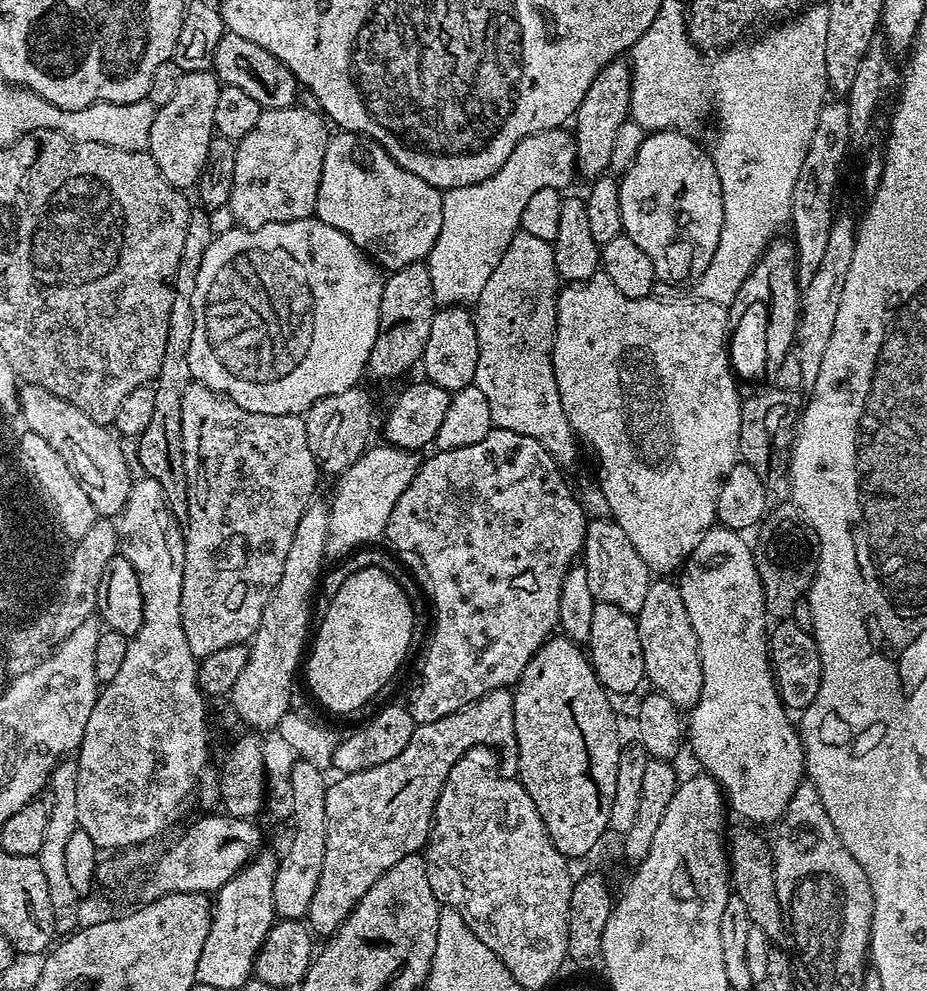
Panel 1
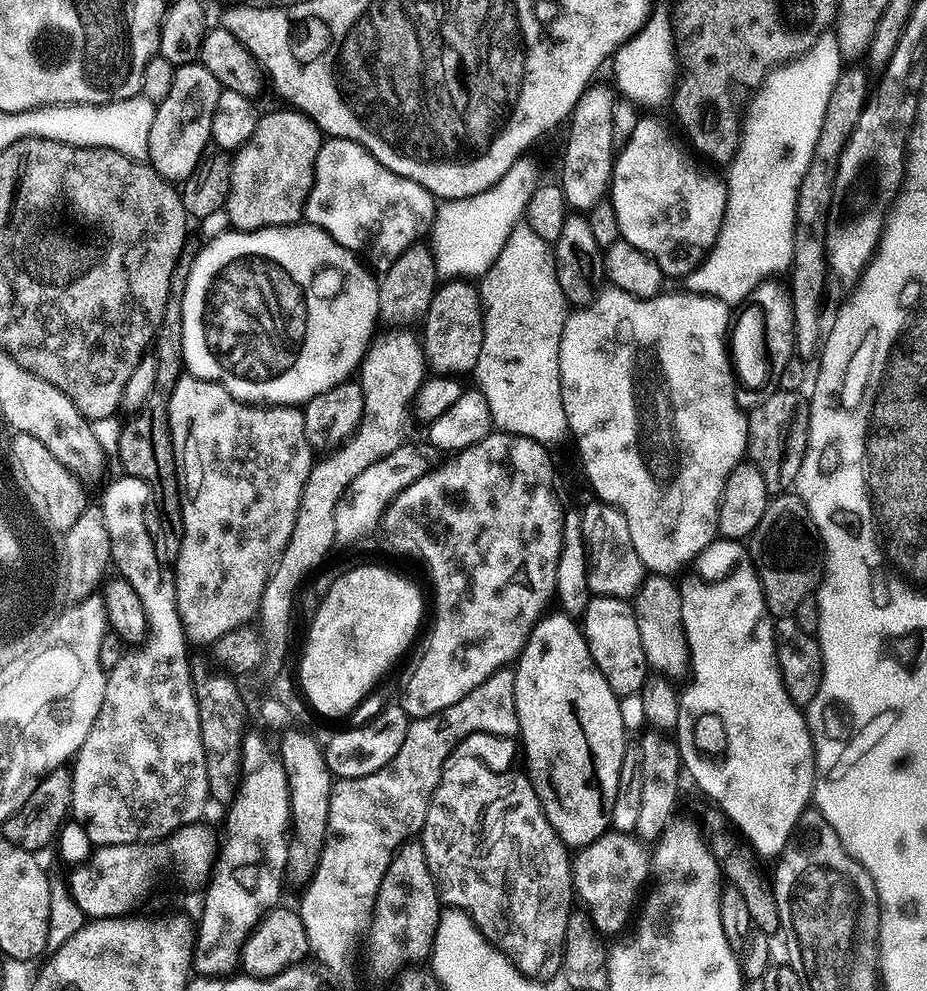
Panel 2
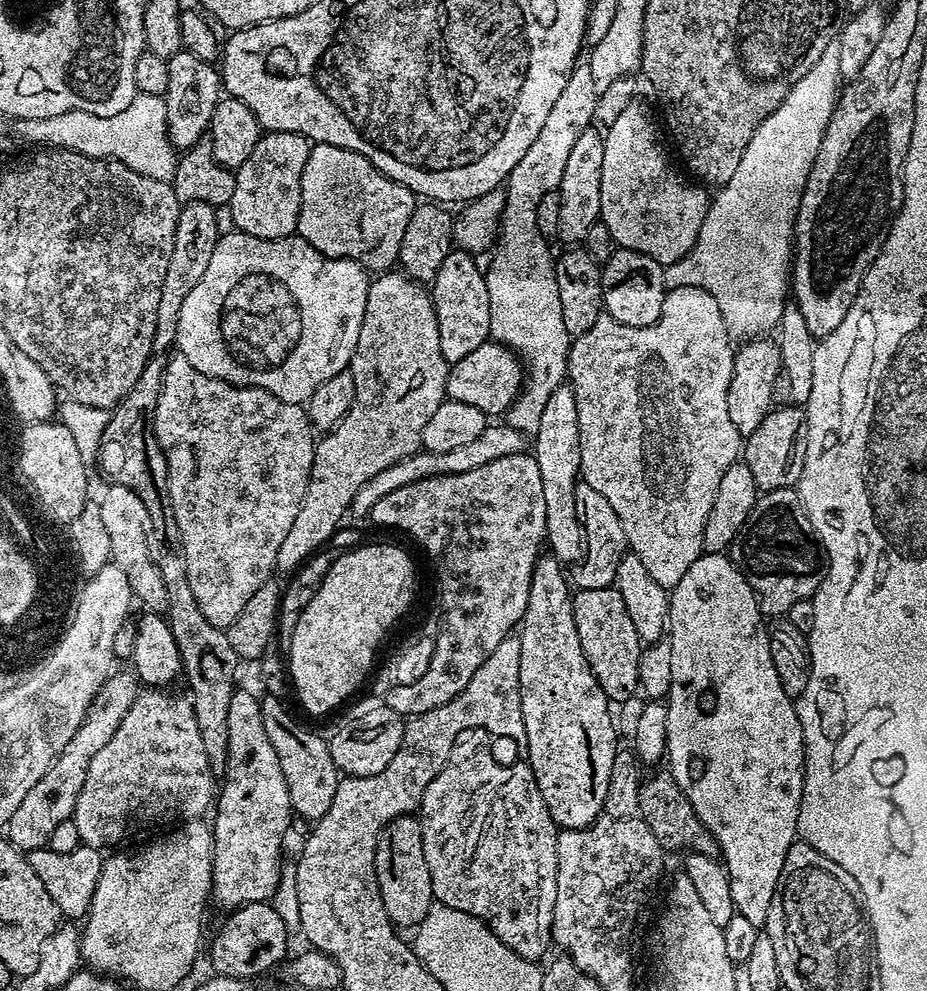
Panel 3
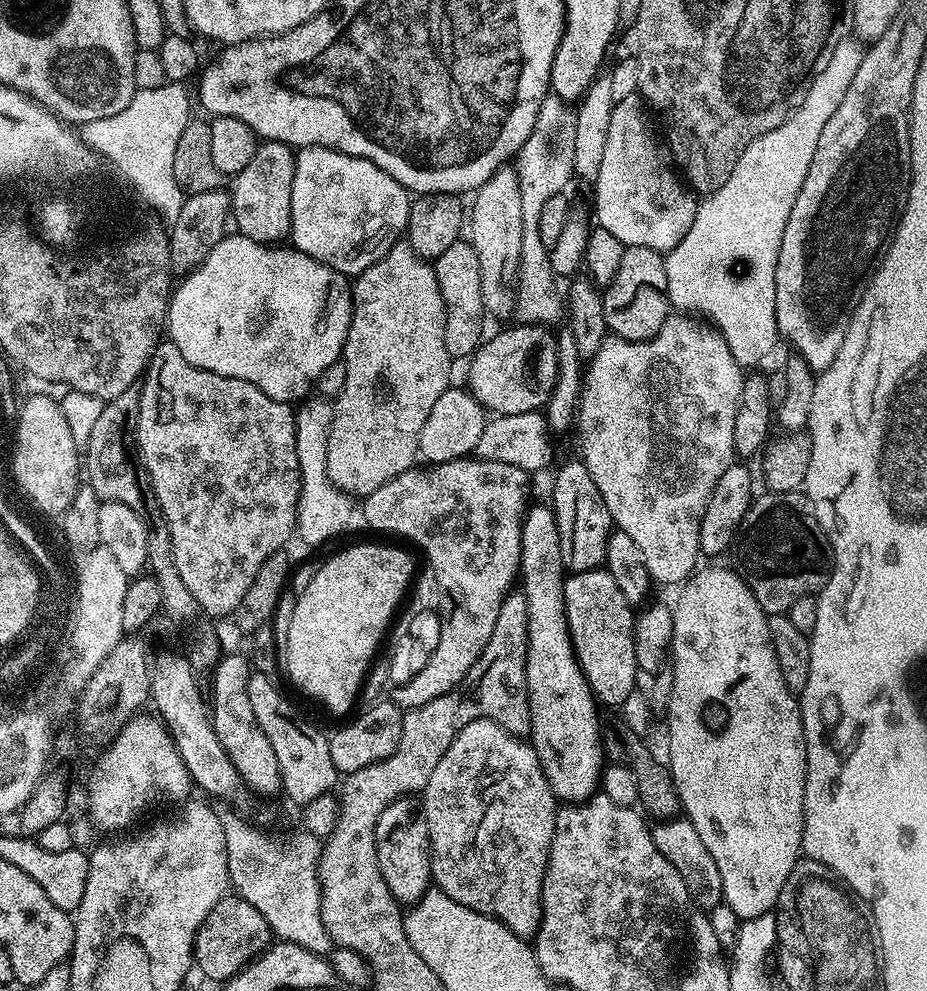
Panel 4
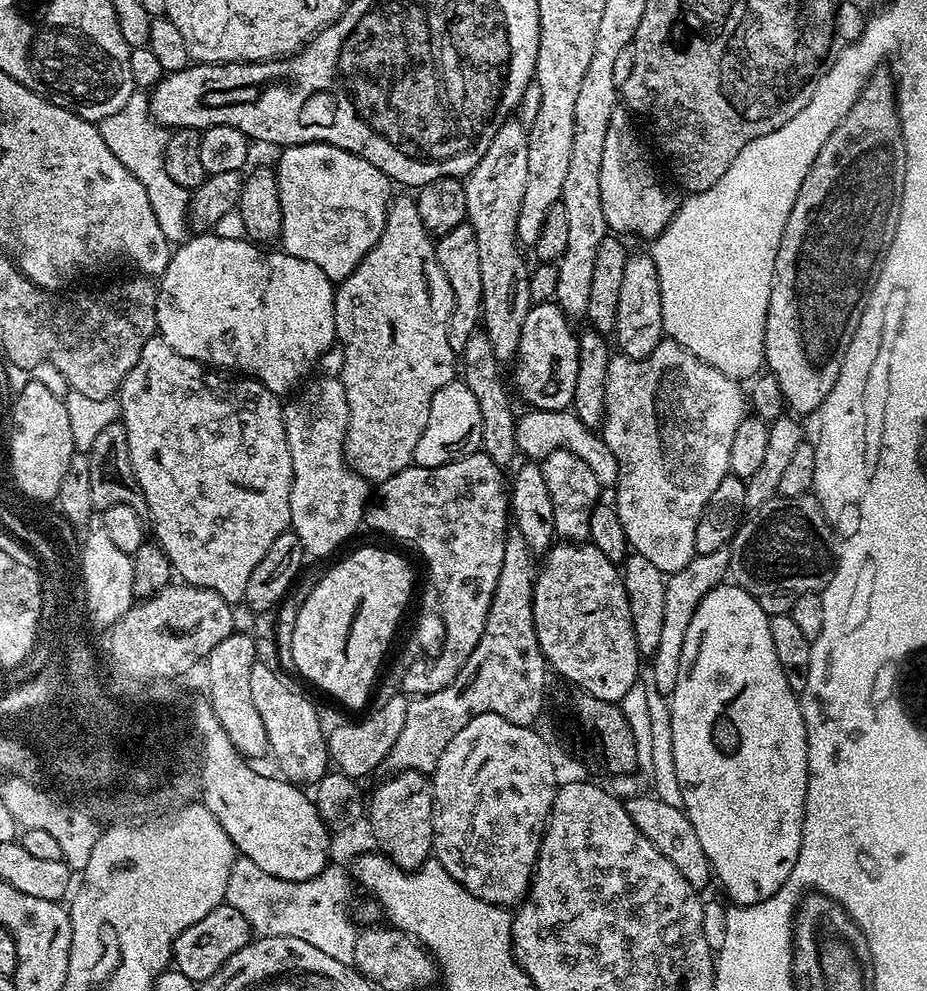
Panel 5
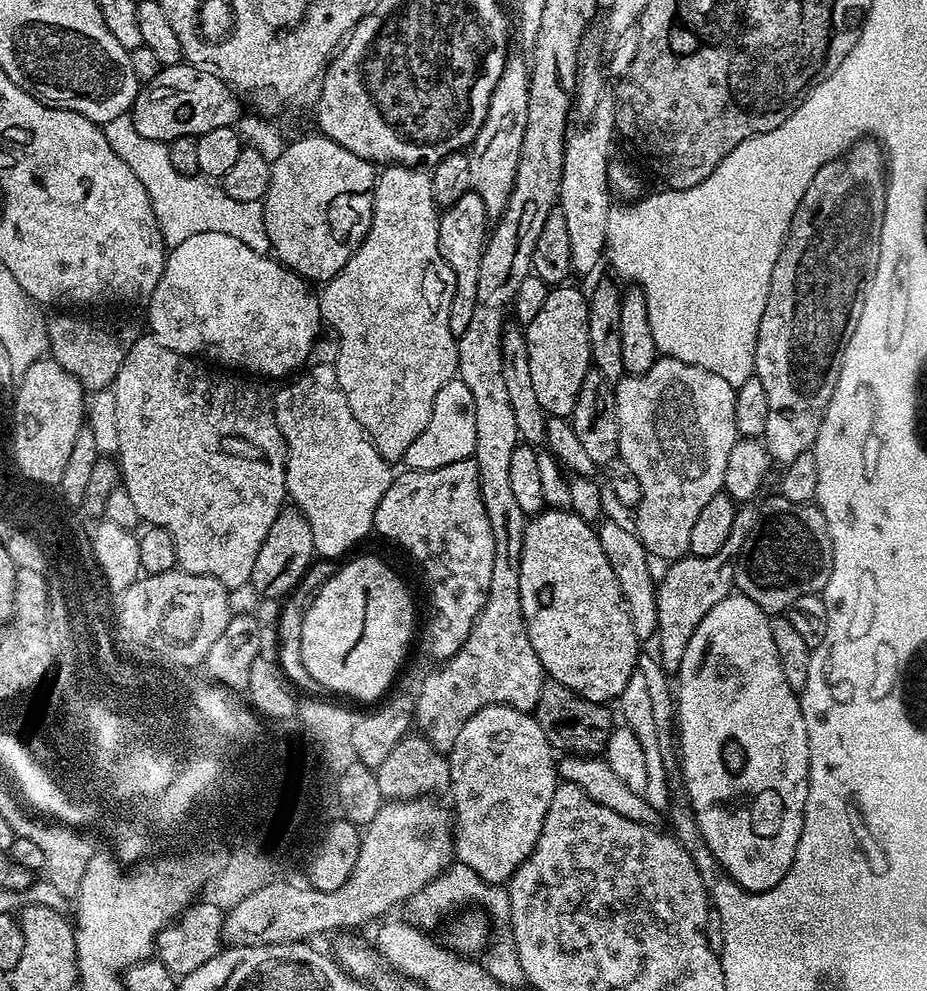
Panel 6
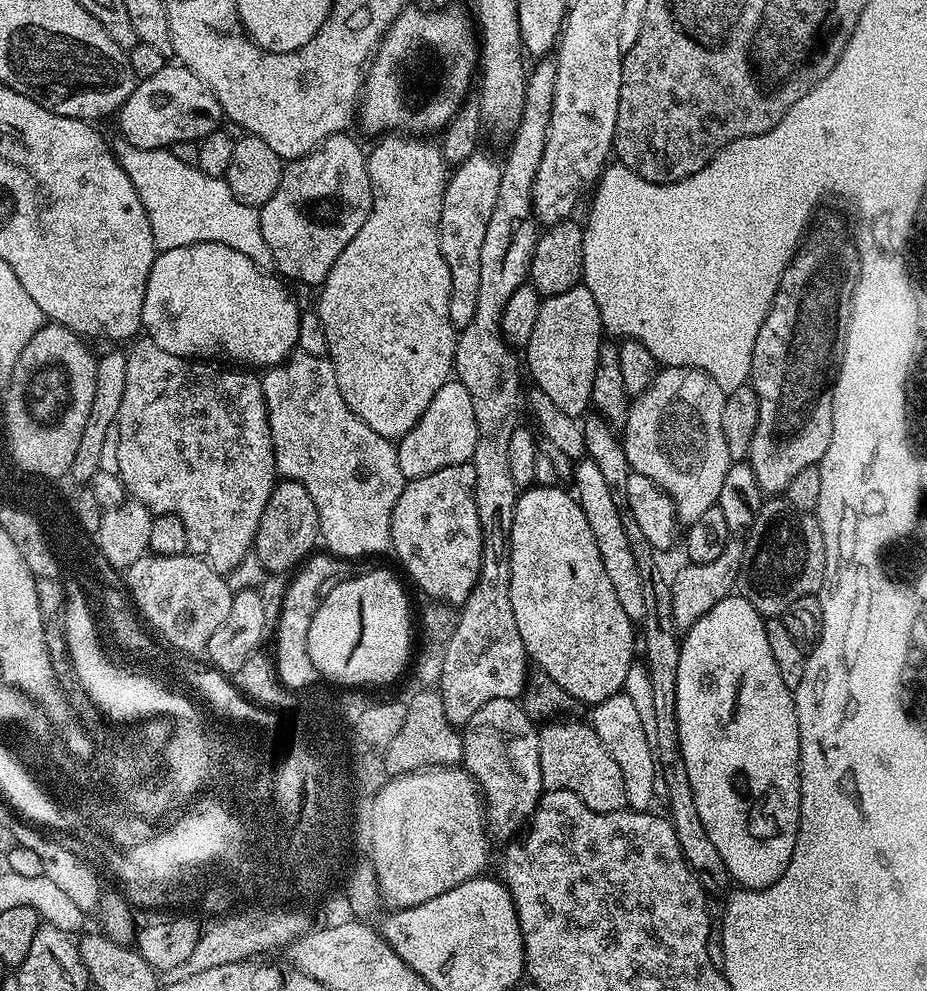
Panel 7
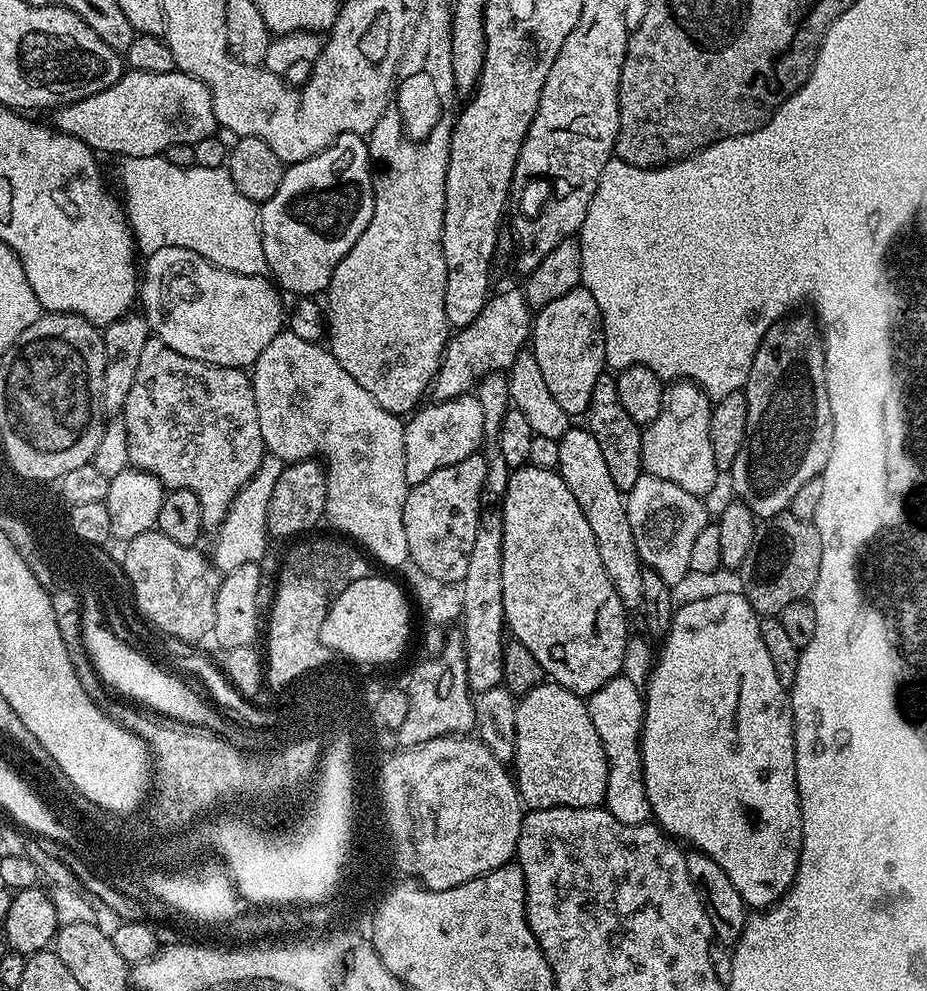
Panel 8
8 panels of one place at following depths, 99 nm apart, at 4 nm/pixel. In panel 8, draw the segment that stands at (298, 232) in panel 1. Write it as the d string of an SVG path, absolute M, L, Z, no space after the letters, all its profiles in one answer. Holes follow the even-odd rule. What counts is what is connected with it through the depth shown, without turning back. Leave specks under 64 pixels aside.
M166 246L151 253L147 260L148 265L145 268L143 265L142 279L138 284L138 300L141 305L144 303L142 315L155 339L166 342L170 350L178 350L178 354L186 358L194 358L203 364L217 364L219 368L247 369L255 364L258 354L262 354L262 350L266 350L285 327L286 308L280 305L281 293L267 275L227 272L194 250L178 246Z

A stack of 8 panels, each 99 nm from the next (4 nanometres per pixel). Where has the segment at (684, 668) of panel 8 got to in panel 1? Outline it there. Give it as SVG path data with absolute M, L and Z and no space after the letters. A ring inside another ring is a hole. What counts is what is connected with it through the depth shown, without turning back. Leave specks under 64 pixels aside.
M713 526L705 532L694 550L689 554L686 567L683 569L684 577L678 580L682 602L686 602L686 614L694 626L694 634L698 638L698 650L700 651L700 661L702 662L702 694L698 698L696 705L690 709L686 716L686 744L692 747L692 752L696 755L696 760L701 764L703 771L712 776L720 784L720 791L724 793L727 803L745 821L753 825L768 824L779 821L783 817L786 806L794 794L796 787L802 783L806 776L804 766L804 741L797 725L788 721L790 717L789 709L784 707L780 701L780 696L776 692L776 679L772 677L772 666L768 655L768 638L770 635L770 617L764 611L764 595L762 594L762 582L758 578L756 563L752 557L752 550L749 541L744 541L739 531L735 528L723 526Z

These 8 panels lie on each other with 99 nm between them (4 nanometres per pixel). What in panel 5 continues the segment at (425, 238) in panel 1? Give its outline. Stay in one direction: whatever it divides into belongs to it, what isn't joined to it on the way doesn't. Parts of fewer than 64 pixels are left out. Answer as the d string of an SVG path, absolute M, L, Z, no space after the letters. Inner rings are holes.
M294 144L285 147L281 152L284 153L281 154L280 161L274 164L274 171L278 178L278 194L282 202L282 230L279 243L282 245L283 251L289 252L294 258L302 258L302 262L314 262L314 266L318 266L318 270L322 270L322 274L326 274L326 278L330 278L333 282L345 280L358 266L358 262L362 262L362 258L366 258L368 251L376 245L378 238L384 232L388 217L388 205L394 199L393 181L389 180L386 174L382 174L382 170L378 170L378 166L370 166L370 162L366 162L333 144Z

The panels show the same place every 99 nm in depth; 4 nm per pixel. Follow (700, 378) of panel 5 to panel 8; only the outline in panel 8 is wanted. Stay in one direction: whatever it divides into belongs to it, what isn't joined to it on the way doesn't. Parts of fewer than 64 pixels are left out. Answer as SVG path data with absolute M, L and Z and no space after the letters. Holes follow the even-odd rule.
M677 380L667 385L662 402L662 410L658 410L658 418L650 422L642 432L642 462L647 475L657 476L666 482L674 482L674 486L682 486L690 494L701 498L716 484L716 447L712 444L712 410L714 404L707 392L699 384L691 380Z

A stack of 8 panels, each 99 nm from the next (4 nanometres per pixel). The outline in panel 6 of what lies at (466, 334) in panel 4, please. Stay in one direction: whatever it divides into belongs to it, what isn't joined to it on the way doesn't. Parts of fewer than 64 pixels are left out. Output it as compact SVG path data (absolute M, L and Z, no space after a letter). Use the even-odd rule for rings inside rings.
M473 191L462 194L452 205L440 212L438 250L446 258L446 266L454 274L454 298L450 302L450 330L459 337L474 315L474 301L478 298L478 270L482 270L484 245L490 235L490 217L482 198Z

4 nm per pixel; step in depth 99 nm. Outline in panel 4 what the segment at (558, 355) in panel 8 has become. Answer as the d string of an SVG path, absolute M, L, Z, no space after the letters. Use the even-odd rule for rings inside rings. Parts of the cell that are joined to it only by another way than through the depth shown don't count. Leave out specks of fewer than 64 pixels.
M523 322L513 325L513 328L502 329L497 336L489 335L472 353L472 365L468 368L467 391L485 410L497 416L541 411L554 390L558 370L553 329L543 324Z

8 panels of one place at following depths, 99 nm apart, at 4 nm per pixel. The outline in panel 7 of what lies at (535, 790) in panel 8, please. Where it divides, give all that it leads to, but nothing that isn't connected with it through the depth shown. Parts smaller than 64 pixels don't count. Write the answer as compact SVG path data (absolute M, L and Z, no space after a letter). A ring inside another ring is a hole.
M568 720L565 724L548 722L539 729L538 754L542 766L542 782L547 790L570 790L595 812L625 811L624 783L618 762L610 758L610 750L602 746L591 723L579 724Z

